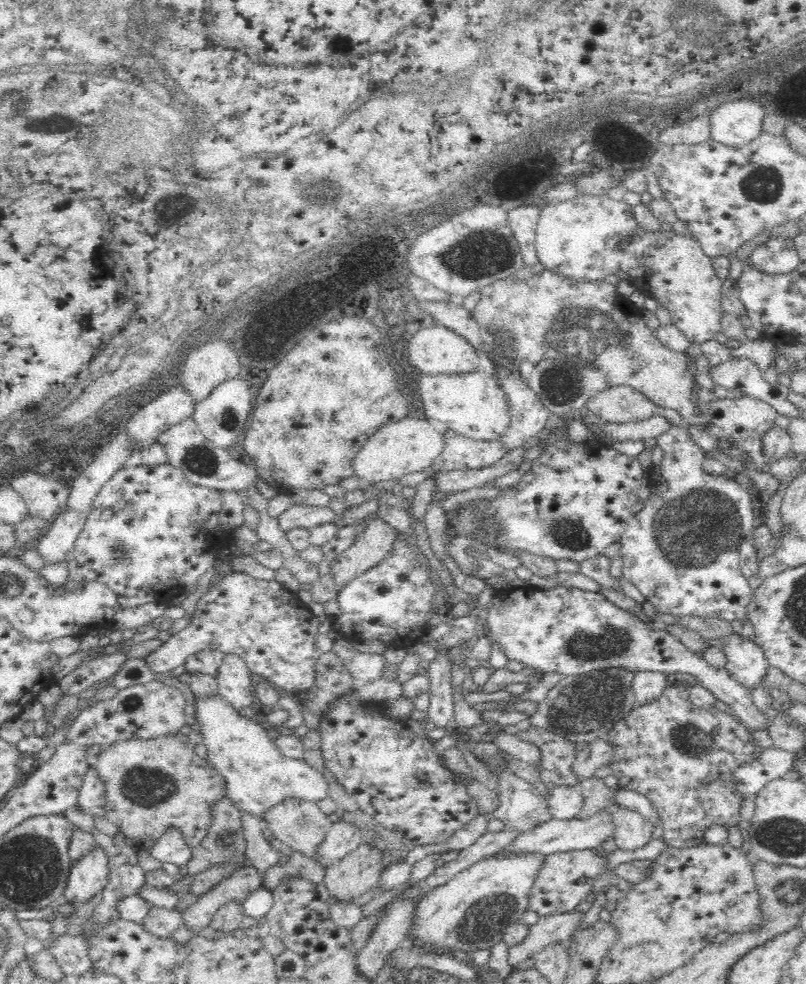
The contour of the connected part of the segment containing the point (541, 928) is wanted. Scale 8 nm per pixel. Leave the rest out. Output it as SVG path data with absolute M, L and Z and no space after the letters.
M578 911L540 916L538 922L530 927L528 936L509 948L508 963L516 966L538 955L550 943L568 941L579 930L582 916Z

